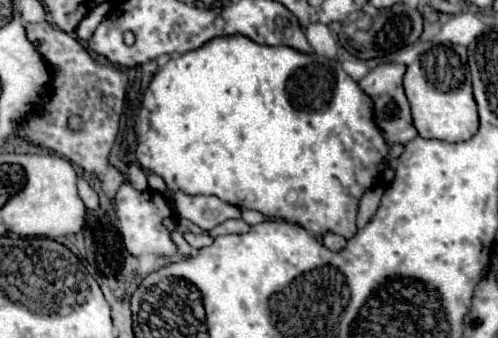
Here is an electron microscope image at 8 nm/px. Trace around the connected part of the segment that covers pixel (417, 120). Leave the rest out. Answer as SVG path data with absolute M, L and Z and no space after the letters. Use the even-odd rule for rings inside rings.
M445 44L433 46L421 54L405 72L405 94L411 104L413 124L423 138L437 138L445 142L463 142L477 134L479 114L471 88L471 72L467 66L467 48Z

